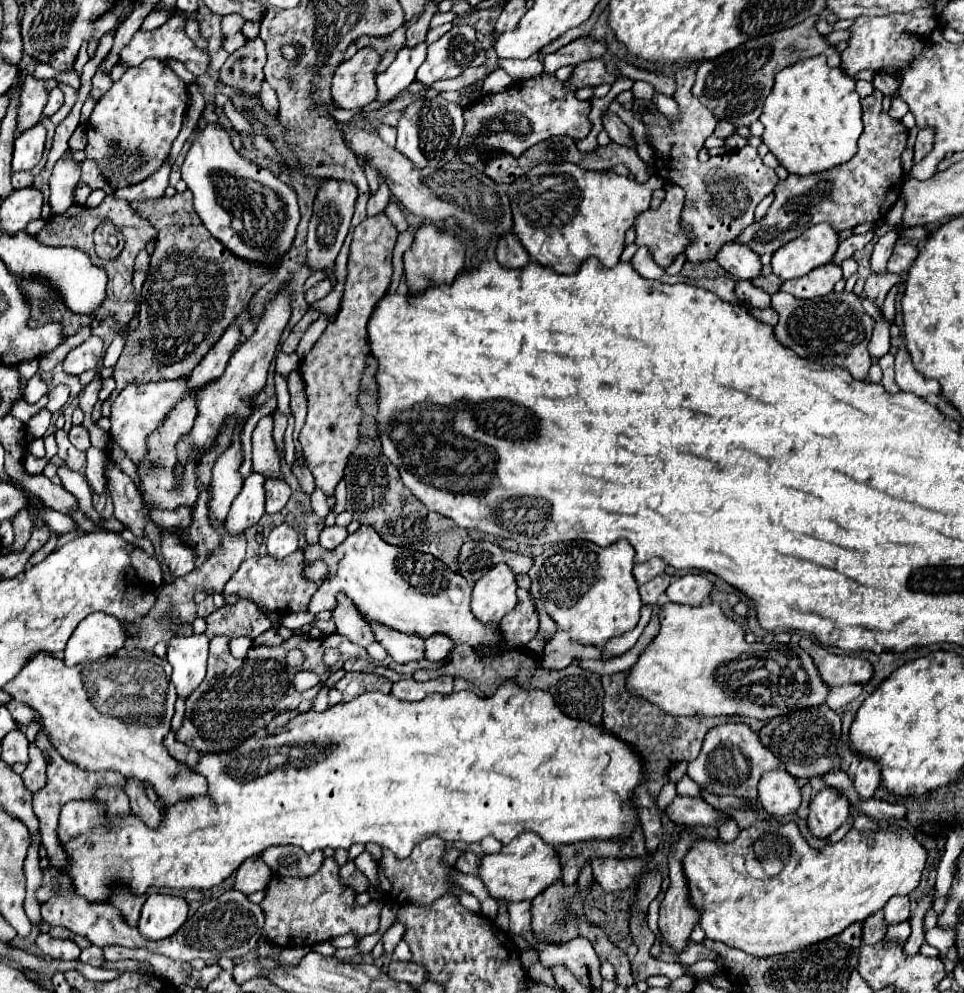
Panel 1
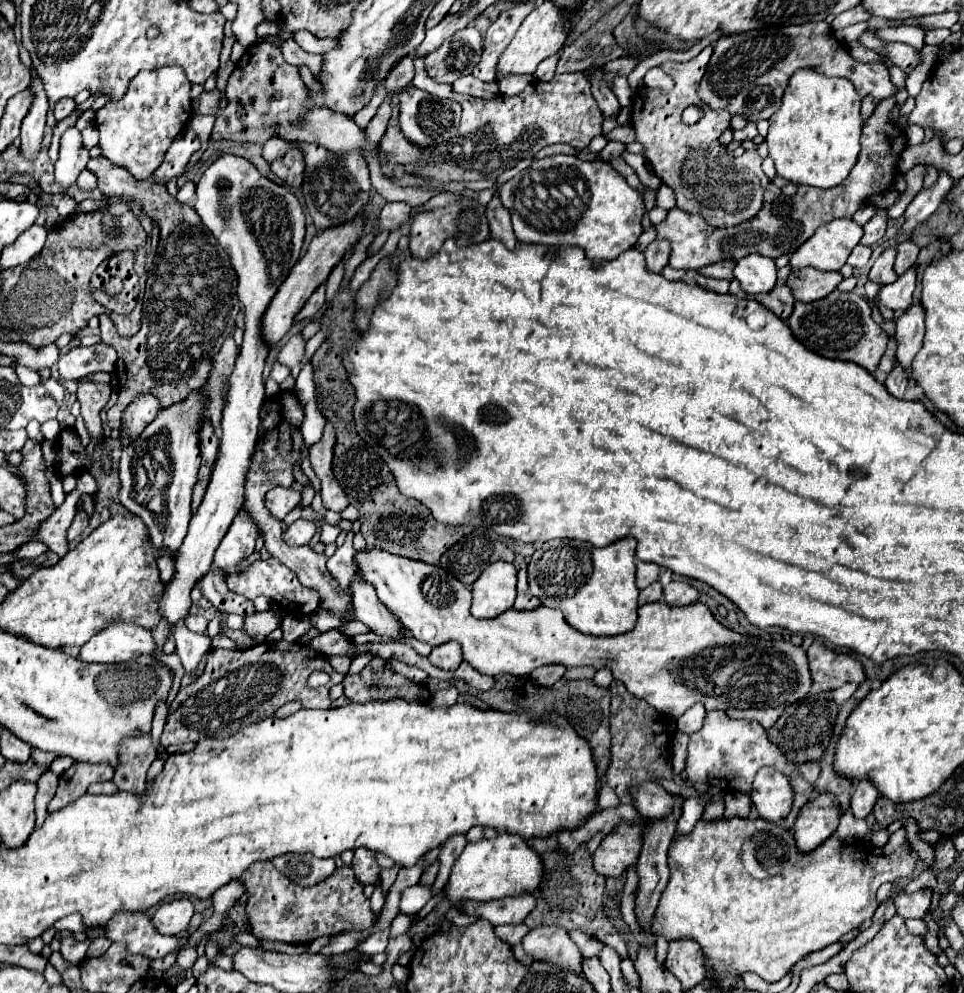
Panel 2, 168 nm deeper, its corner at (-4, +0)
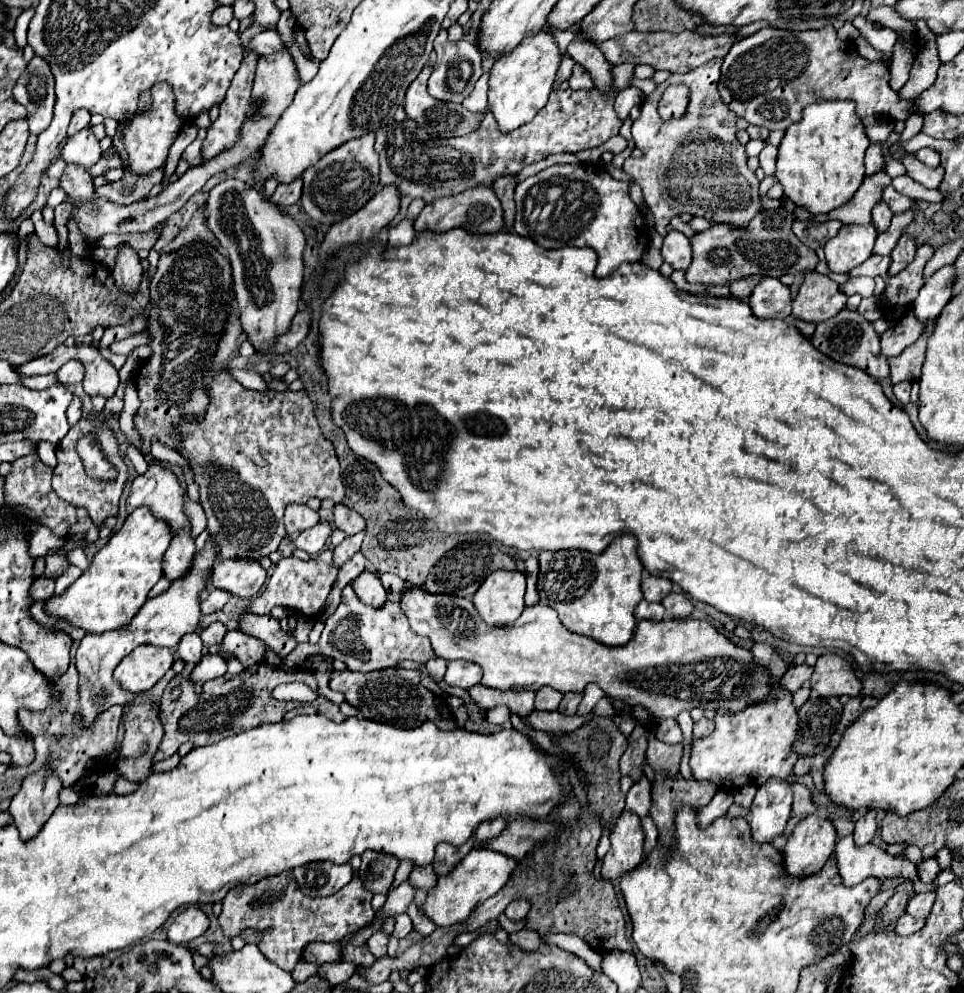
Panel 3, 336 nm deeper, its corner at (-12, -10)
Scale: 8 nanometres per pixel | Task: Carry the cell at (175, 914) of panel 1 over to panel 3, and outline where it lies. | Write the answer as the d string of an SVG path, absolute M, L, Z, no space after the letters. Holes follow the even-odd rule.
M188 907L170 925L168 941L176 943L176 945L184 945L184 943L204 935L208 927L210 927L208 915L202 909L198 909L198 907Z

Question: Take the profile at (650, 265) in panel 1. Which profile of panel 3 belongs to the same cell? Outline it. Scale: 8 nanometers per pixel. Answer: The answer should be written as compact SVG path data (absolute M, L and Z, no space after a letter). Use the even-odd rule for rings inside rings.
M670 231L664 237L662 245L662 257L666 263L670 263L674 269L688 269L692 263L692 249L688 237L684 237L678 231Z

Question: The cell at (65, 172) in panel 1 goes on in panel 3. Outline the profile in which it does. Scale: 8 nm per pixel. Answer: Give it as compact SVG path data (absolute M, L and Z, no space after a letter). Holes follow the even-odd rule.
M92 125L84 127L76 135L68 137L64 149L62 149L62 159L66 163L78 163L82 167L90 167L100 159L100 141L92 133Z

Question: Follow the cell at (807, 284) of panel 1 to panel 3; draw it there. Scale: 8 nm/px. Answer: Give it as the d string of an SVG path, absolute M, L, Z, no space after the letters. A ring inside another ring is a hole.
M812 271L806 273L806 279L792 301L792 317L816 325L846 307L846 299L848 297L838 291L838 283Z

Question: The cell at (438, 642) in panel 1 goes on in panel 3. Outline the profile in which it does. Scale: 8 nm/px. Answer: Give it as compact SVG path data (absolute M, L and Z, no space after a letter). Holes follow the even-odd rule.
M448 661L448 671L444 675L444 683L450 687L472 689L482 679L482 669L468 661Z

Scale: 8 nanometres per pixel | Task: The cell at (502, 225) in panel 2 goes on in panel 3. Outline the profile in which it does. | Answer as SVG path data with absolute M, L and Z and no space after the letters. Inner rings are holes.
M502 175L502 179L498 179L498 183L494 183L494 191L498 195L498 199L502 201L502 209L504 209L504 221L506 221L506 231L512 231L512 223L514 223L514 189L516 189L518 181L516 175Z

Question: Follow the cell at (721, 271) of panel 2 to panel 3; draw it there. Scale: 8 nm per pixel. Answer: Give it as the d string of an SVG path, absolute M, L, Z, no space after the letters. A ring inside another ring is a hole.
M752 275L752 277L746 277L746 279L740 279L740 281L734 281L730 283L730 293L732 297L736 299L746 299L752 295L752 289L758 285L758 281L762 279L762 275Z

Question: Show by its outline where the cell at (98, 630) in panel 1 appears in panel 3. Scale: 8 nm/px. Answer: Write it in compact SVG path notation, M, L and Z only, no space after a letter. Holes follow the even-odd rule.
M140 645L120 661L120 665L114 671L114 677L126 691L140 693L152 689L172 667L172 663L174 663L172 649Z

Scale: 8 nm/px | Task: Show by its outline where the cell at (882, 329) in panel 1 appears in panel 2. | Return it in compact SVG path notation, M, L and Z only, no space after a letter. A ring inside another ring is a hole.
M910 267L898 281L880 289L876 299L870 299L874 307L886 307L890 311L908 309L912 305L912 293L916 287L916 267Z

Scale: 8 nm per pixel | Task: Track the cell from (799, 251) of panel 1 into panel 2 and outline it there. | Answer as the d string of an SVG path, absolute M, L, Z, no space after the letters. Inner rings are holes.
M834 219L820 225L814 235L790 255L790 269L798 271L814 267L820 271L840 271L860 237L862 227L852 219Z

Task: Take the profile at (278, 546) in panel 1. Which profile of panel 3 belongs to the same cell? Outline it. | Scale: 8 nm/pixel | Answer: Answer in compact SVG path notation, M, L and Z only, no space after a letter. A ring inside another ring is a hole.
M318 523L312 529L306 529L306 531L302 531L298 535L296 547L310 553L310 555L316 555L316 553L320 553L324 549L326 539L328 539L330 533L332 533L332 527L328 523Z

